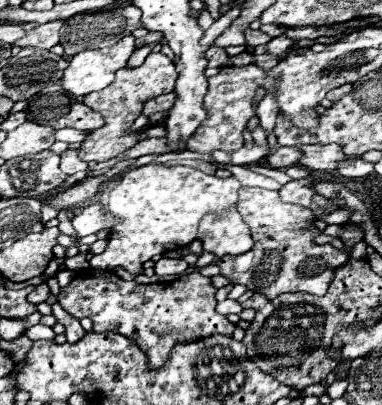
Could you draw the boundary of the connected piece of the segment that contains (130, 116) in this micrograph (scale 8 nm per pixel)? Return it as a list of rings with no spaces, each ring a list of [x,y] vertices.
[[[152,52],[140,68],[120,68],[116,72],[116,80],[110,86],[106,86],[100,92],[92,92],[88,96],[85,96],[83,100],[84,104],[96,110],[96,112],[100,112],[104,116],[106,124],[100,130],[94,130],[94,132],[88,134],[88,138],[80,146],[80,158],[84,162],[90,162],[90,160],[94,160],[94,162],[106,162],[106,160],[112,160],[112,158],[124,154],[138,140],[142,140],[142,136],[140,136],[142,130],[128,134],[128,128],[140,116],[142,106],[144,106],[146,100],[156,98],[160,94],[166,94],[166,92],[174,90],[176,78],[178,78],[178,72],[176,72],[174,62],[168,56],[164,56],[162,52],[158,52],[158,54]]]

